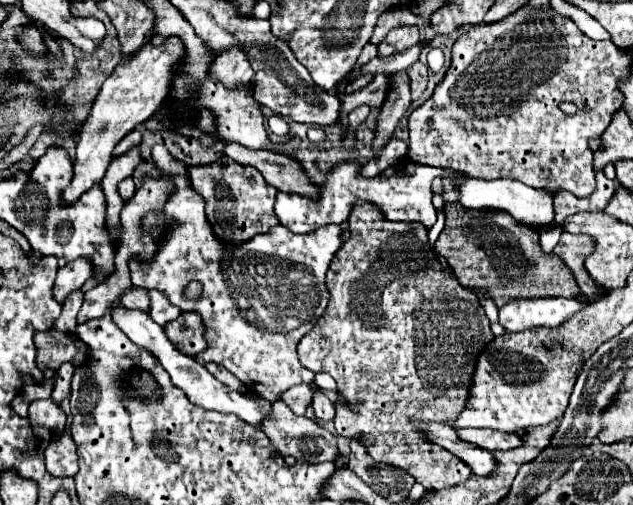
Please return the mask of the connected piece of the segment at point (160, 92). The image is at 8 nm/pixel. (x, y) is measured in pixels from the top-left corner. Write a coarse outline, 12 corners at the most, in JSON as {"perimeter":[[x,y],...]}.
{"perimeter":[[145,42],[103,82],[77,134],[65,204],[155,114],[185,50]]}

